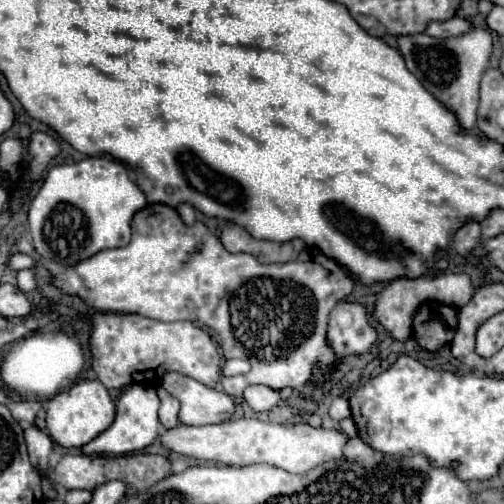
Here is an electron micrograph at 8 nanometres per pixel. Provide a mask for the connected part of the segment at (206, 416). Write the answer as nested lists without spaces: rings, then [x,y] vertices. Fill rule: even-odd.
[[[170,371],[162,379],[162,389],[180,401],[180,423],[184,425],[210,425],[230,421],[236,403],[224,391],[204,387],[196,379]]]

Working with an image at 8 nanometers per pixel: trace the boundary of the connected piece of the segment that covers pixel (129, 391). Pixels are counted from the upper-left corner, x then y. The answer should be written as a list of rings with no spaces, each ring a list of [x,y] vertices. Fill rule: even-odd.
[[[128,385],[116,401],[114,423],[104,433],[100,433],[96,439],[86,443],[82,447],[82,453],[86,455],[126,455],[126,453],[148,447],[158,437],[158,427],[160,427],[158,407],[160,407],[160,397],[154,387]]]

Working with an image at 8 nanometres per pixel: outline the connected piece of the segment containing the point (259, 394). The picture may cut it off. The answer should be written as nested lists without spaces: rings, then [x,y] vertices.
[[[248,385],[248,389],[244,389],[244,399],[254,411],[270,411],[280,403],[278,391],[268,389],[266,385]]]

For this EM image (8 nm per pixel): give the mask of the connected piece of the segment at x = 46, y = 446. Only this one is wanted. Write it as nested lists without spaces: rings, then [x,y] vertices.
[[[30,425],[24,429],[24,441],[28,445],[32,465],[42,473],[48,471],[48,455],[52,451],[52,439],[46,433],[42,433],[36,425]]]

